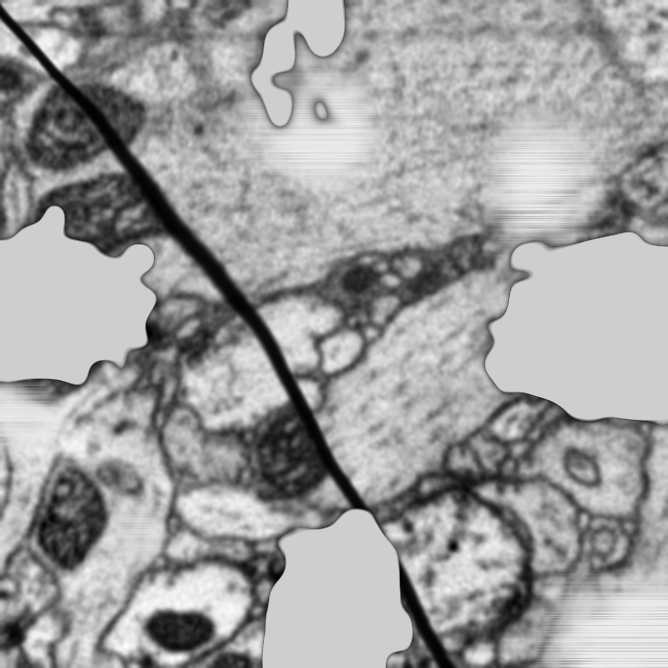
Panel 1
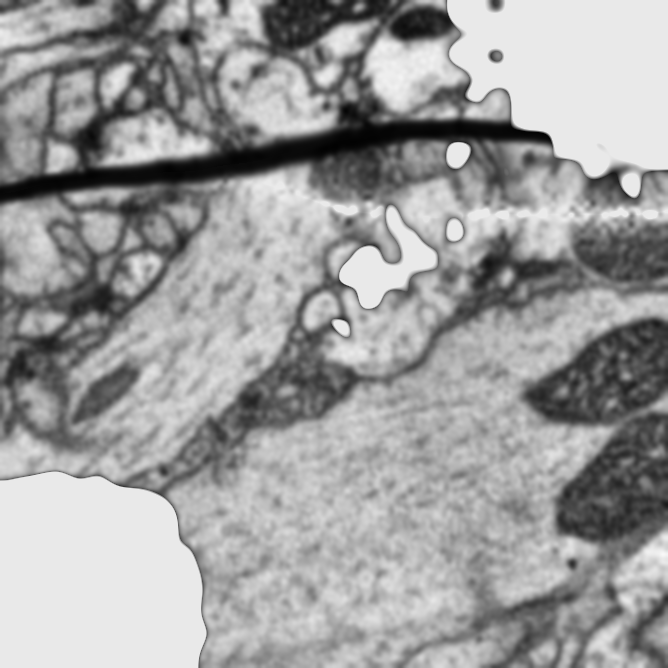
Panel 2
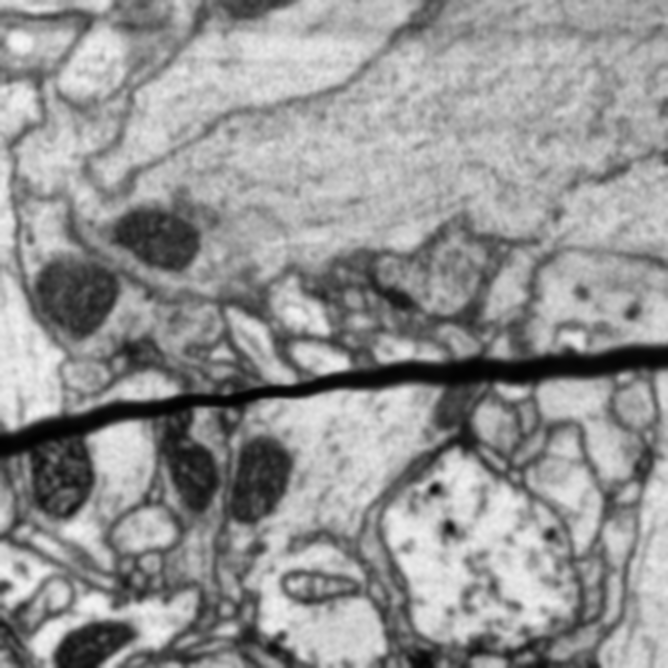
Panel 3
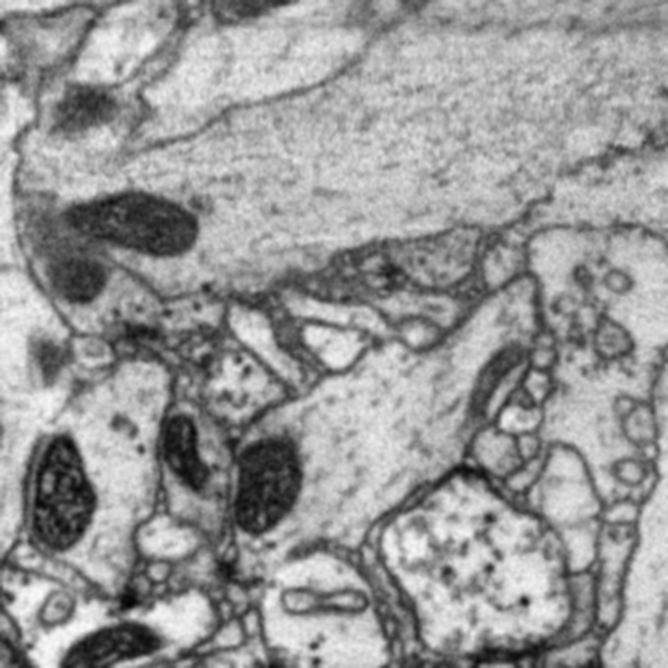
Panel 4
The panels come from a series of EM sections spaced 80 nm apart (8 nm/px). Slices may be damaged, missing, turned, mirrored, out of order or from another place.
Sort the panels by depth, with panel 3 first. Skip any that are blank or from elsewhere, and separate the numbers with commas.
3, 4, 1, 2

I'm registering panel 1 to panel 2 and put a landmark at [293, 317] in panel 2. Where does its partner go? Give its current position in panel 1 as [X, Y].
[374, 350]

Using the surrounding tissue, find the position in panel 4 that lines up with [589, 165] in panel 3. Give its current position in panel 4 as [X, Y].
[587, 150]

